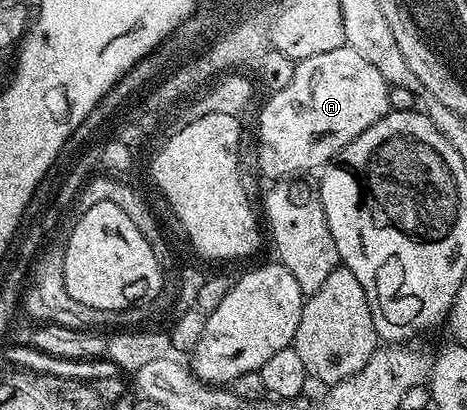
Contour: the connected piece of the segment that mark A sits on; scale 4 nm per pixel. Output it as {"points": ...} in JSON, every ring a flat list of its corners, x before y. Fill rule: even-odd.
{"points":[[352,46,333,48,333,52,317,52,317,56,298,59,293,80,285,88,274,91,259,114,259,170,267,180,287,180,299,176,302,170,322,167,340,154,365,128,369,128,388,113,389,84]]}

